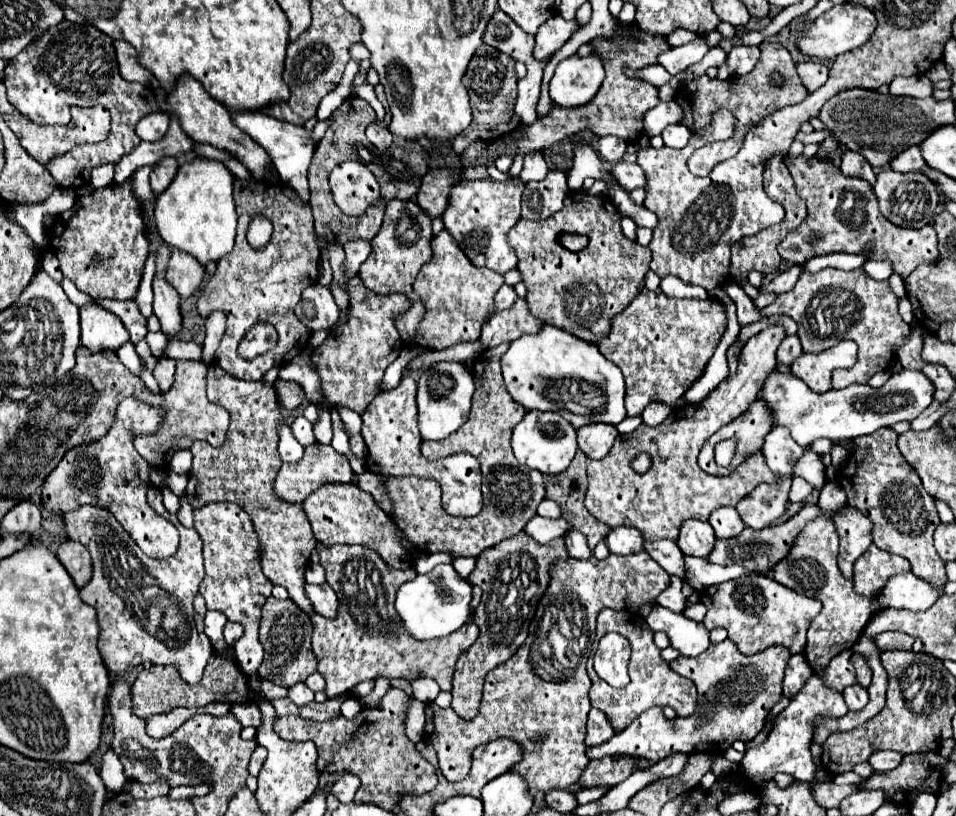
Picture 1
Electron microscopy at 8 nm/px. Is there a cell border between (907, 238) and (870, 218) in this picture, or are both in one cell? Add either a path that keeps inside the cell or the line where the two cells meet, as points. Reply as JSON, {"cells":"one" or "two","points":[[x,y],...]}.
{"cells":"one","points":[[897,236]]}

